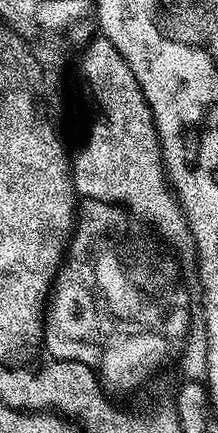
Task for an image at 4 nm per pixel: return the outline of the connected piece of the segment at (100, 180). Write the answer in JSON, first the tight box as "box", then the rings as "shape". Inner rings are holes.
{"box":[74,38,198,278],"shape":[[[93,38],[83,49],[78,63],[91,76],[92,92],[96,92],[96,100],[100,100],[96,132],[92,132],[88,148],[80,152],[80,160],[74,161],[76,184],[80,184],[80,192],[88,192],[88,196],[124,196],[124,200],[128,200],[136,212],[144,212],[144,216],[156,220],[156,224],[164,228],[167,237],[174,240],[183,255],[186,262],[184,272],[189,278],[195,277],[198,272],[196,243],[180,203],[176,201],[176,194],[168,183],[168,176],[164,173],[156,124],[138,86],[138,78],[134,78],[134,70],[126,66],[126,58],[118,54],[114,42],[107,38]]]}

